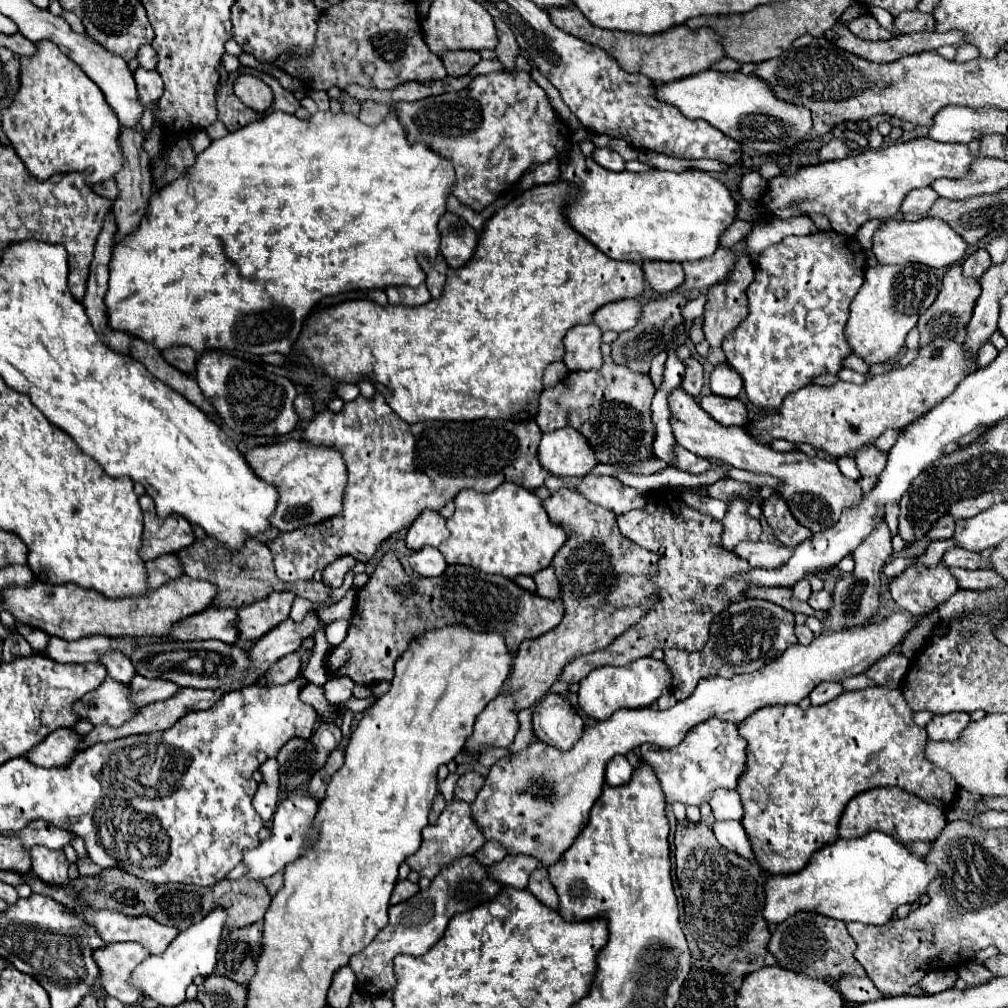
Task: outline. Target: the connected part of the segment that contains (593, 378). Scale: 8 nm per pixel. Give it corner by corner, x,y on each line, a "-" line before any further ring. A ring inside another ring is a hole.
603,343
601,352
604,361
601,369
571,371
557,385
543,389
535,421
545,433
559,427
575,427
589,441
597,463
619,465
619,473
627,473
629,467
637,465
639,461
655,459
653,441
657,433
651,419
651,399
655,395
655,385
647,373
635,373
629,367
615,363
611,359
610,344
-
605,385
609,385
609,389
605,389

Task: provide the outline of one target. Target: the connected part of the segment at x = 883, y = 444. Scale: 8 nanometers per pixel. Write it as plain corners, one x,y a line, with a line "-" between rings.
885,431
875,443
871,443
873,447
877,447
879,451
889,451
891,443
895,443
895,435
899,435
899,431

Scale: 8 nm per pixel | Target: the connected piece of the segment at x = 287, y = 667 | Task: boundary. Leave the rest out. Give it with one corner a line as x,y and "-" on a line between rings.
291,653
291,655
281,657
279,661
275,661
269,667
269,671
265,673
265,683
267,683
267,687
279,685
279,683
283,685
283,683
289,683
295,677
299,677
299,673
301,673
301,655

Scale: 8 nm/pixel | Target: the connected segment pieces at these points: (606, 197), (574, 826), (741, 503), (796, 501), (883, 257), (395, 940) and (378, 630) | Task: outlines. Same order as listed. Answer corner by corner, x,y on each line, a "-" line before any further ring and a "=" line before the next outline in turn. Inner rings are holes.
573,145
561,159
561,179
581,187
581,193
569,201
569,223
605,255
619,261
685,263
711,257
721,235
737,219
737,203
729,189
705,171
613,173
583,157
=
893,611
885,619
869,621
859,627
823,631
815,635
809,645
797,643
787,647
779,659
767,663
759,671
735,675
731,679
701,679
693,695
671,709
619,709
609,719
585,727
581,739
569,751
535,741
527,749
511,753
491,767
485,787
471,803
475,821
483,827
489,841
503,843
513,855
533,855
543,867
549,867
567,851
567,847
571,847
575,837
587,825
589,811
605,785
605,765
615,755
627,755
643,743
673,749
683,741
691,727
711,717
739,725
761,707
799,703
821,681
841,681
865,673
871,663
891,653
927,615
929,613
911,615
907,611
=
731,499
729,501
729,509
727,515
723,517
723,533
721,533
721,543
725,549
733,549
739,541
749,539
749,541
757,541
761,535
761,523
759,519
751,517
747,513
749,509
749,501
745,499
=
681,387
671,391
669,409
671,409
671,427
675,433
677,445
689,449
691,453
695,453
699,457
719,459
725,465
745,469
755,475
771,475
771,477
779,479
775,493
785,499
793,517
803,527
809,527
813,533
833,527
835,519
839,519
841,511
859,503
859,499
863,497
857,481
847,479
839,471
837,461
833,461
833,459
829,461
829,459
821,459
821,457
807,457
803,451
791,451
791,453
773,451
771,447
755,441
753,435
749,435
743,427
719,425
=
919,219
919,221
885,221
873,235
873,253
879,263
923,263
927,267
951,267
959,263
969,249
969,243
943,219
=
475,857
461,859
455,863
455,867
447,867
447,871
441,871
427,891
419,891
415,899
407,899
407,903
399,903
389,907
389,925
383,927
375,939
355,953
349,961
351,969
357,975
357,989
361,987
367,995
383,995
395,987
395,977
391,971
393,957
399,953
409,955
423,955
427,953
447,929
449,919
455,913
469,911
477,907
479,903
487,903
503,889
503,885
487,875
487,867
479,863
=
391,549
381,559
367,585
359,589
347,637
327,655
327,675
349,677
365,687
379,681
391,681
395,661
407,651
415,637
457,623
473,631
499,631
505,637
509,653
515,655
523,639
535,639
551,631
559,625
561,617
561,599
543,599
511,579
487,575
467,565
449,565
437,579
411,577
405,573
397,551
-
401,585
409,585
413,591
401,595

